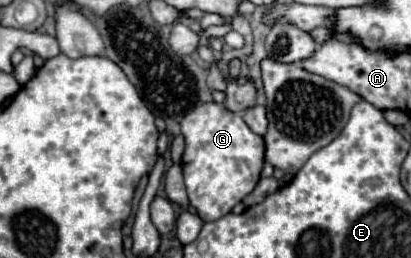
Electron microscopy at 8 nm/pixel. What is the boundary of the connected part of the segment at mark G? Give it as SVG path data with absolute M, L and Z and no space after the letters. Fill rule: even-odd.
M216 102L190 110L182 118L182 134L186 138L182 168L188 200L204 222L222 218L254 190L264 164L264 138L254 134L242 116Z

